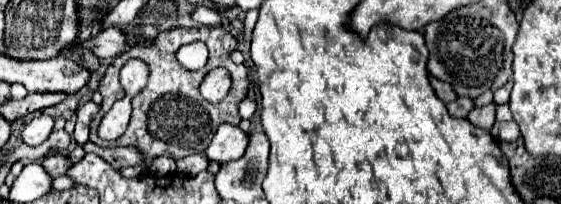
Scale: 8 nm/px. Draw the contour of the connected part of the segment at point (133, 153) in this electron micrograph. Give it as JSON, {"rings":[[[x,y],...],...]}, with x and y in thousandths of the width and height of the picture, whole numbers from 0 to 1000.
{"rings":[[[152,696],[148,706],[152,745],[169,745],[173,765],[180,765],[184,784],[191,784],[201,824],[216,824],[216,814],[248,814],[251,794],[258,794],[255,745],[248,725],[234,725],[234,716],[209,716],[209,725],[180,725],[166,696]]]}

